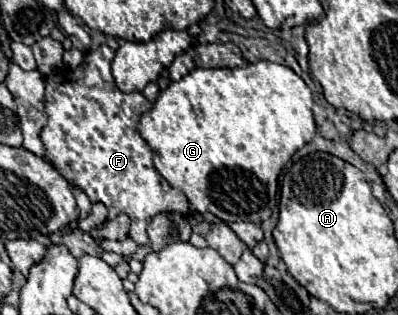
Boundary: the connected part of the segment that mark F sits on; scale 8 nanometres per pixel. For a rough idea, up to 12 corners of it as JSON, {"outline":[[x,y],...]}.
{"outline":[[114,50],[46,80],[44,158],[148,246],[188,198],[138,134],[152,102],[124,94]]}

